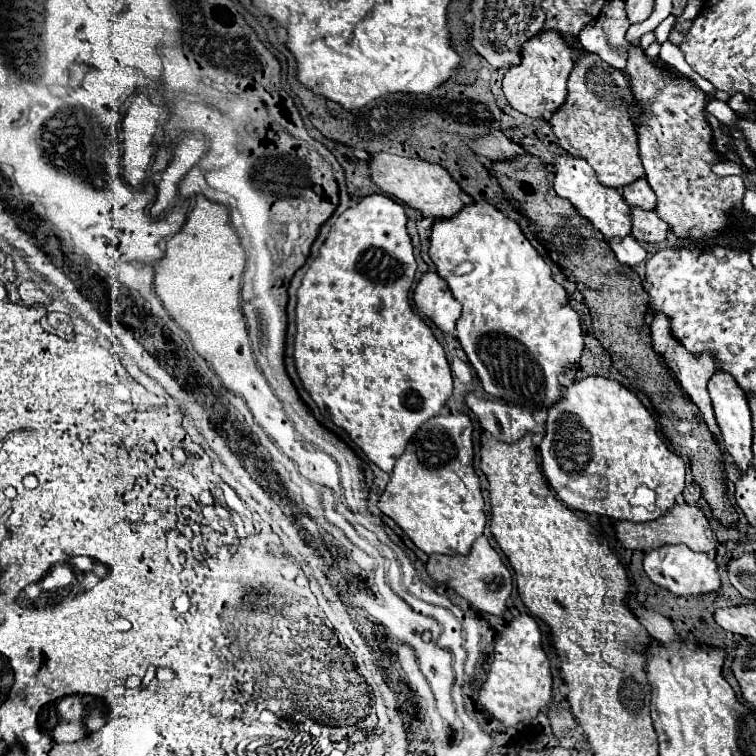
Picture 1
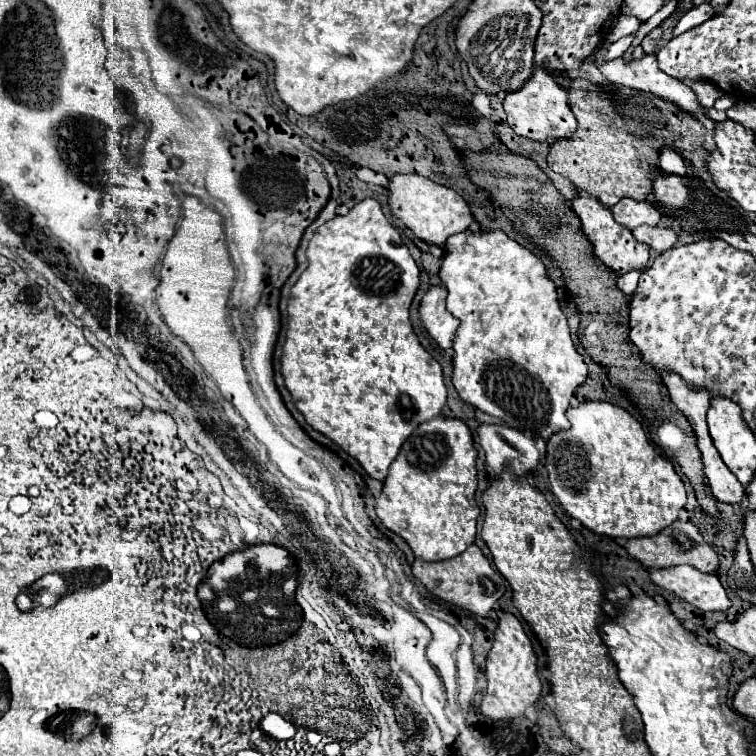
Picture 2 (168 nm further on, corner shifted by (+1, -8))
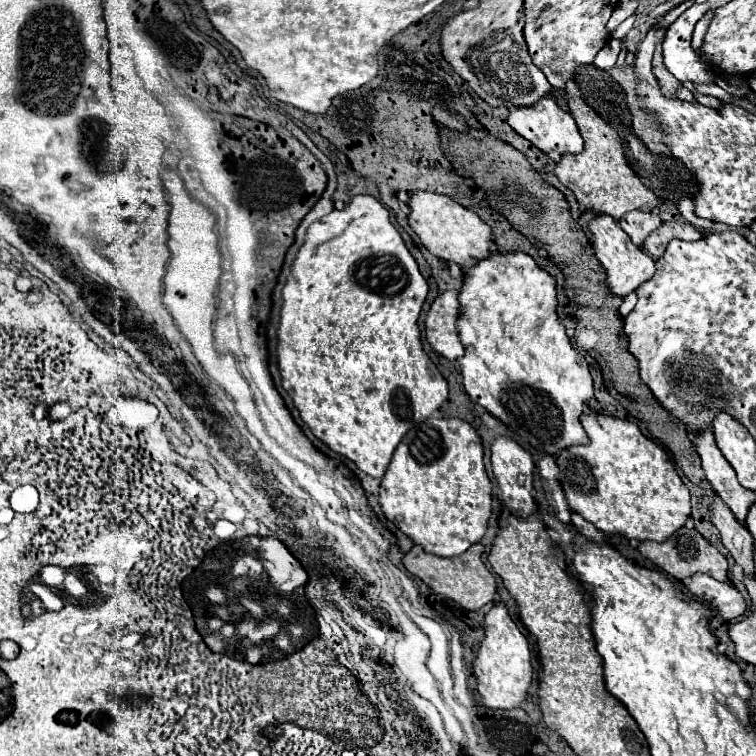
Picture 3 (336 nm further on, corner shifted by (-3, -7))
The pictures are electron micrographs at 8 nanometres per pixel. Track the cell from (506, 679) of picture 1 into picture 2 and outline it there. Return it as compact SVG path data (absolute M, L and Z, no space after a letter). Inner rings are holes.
M502 613L496 629L496 637L486 659L486 679L488 689L480 705L480 713L492 721L500 719L516 719L522 717L524 711L534 705L542 693L542 681L538 677L538 659L534 647L522 627L522 623L512 613Z

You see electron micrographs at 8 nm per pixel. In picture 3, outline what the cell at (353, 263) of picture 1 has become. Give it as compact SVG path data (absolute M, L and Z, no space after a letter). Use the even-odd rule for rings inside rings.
M354 196L342 210L330 212L328 216L320 218L318 222L314 222L308 228L304 244L292 262L290 276L282 290L282 310L280 310L280 326L278 326L278 348L276 348L278 368L282 374L282 388L292 398L294 406L300 412L300 418L310 426L312 434L318 440L322 440L330 450L352 460L364 474L368 474L372 478L384 476L384 472L390 464L390 458L392 458L398 442L402 440L402 436L414 424L430 418L432 412L436 412L448 398L448 384L442 378L442 374L438 372L438 368L432 364L428 354L422 350L422 342L420 342L418 316L420 316L422 304L426 300L426 294L428 294L428 284L426 284L424 276L420 274L416 260L404 246L400 232L390 224L388 210L374 196Z

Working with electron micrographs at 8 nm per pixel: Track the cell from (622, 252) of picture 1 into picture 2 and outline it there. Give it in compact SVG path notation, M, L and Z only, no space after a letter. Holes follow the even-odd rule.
M630 271L630 273L618 277L618 287L620 287L624 293L632 293L632 291L636 289L638 279L640 279L640 273L638 273L638 271Z

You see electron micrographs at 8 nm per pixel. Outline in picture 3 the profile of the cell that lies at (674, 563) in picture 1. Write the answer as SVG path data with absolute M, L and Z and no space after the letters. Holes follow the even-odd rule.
M696 574L692 576L688 590L698 600L714 604L714 608L726 622L740 618L746 610L746 602L742 594L730 582L718 582L706 574Z

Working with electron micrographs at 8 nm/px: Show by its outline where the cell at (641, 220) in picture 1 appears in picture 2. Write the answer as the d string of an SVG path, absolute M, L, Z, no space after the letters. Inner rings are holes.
M642 225L642 227L636 227L632 233L634 233L634 237L636 237L640 243L650 245L650 247L652 247L654 251L658 251L658 253L670 249L670 247L676 243L676 233L674 233L672 229L660 229L660 227Z

